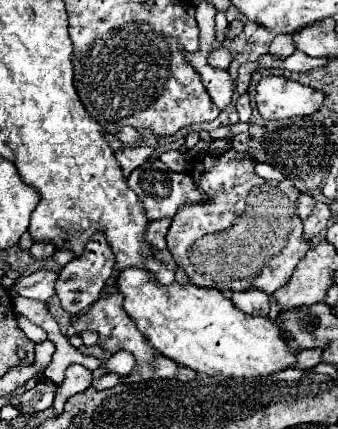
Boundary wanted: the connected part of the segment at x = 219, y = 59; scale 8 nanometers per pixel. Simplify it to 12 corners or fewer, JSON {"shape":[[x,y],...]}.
{"shape":[[225,47],[209,53],[211,67],[229,69],[231,53]]}

